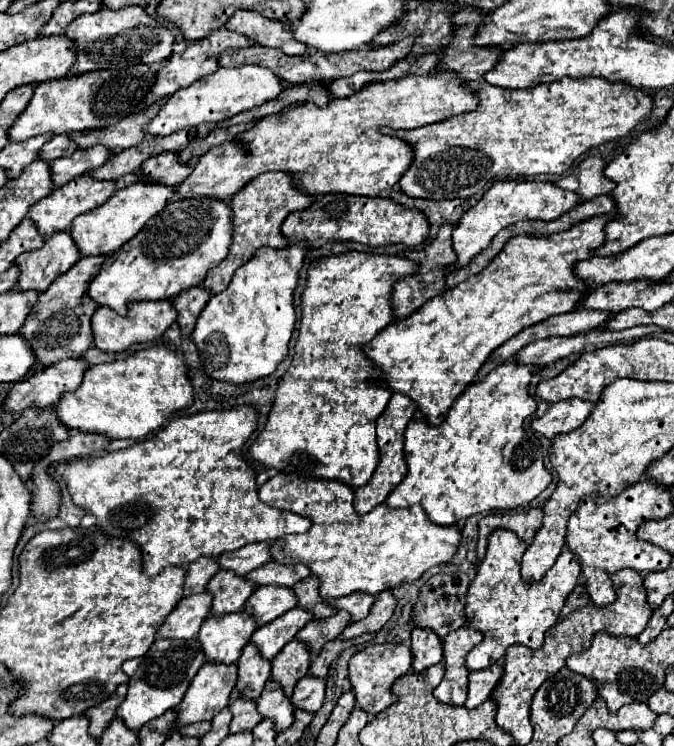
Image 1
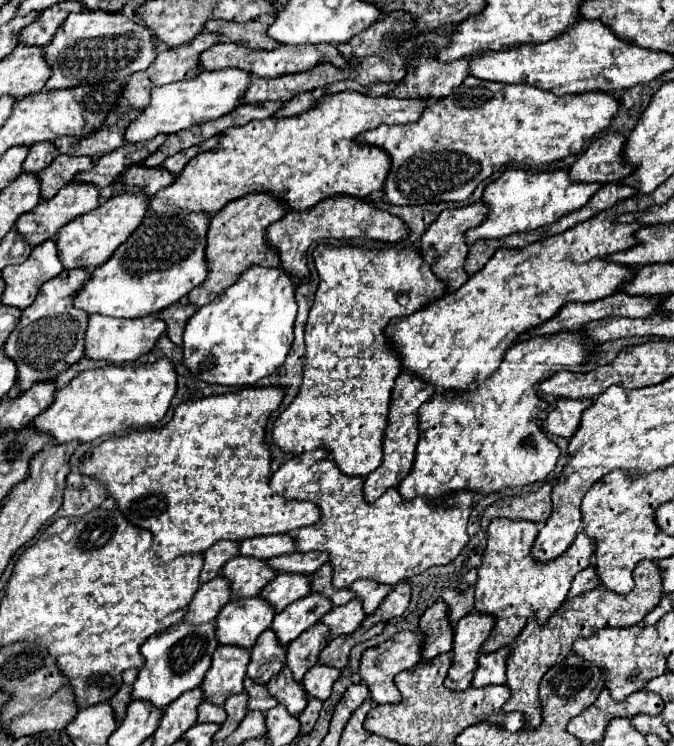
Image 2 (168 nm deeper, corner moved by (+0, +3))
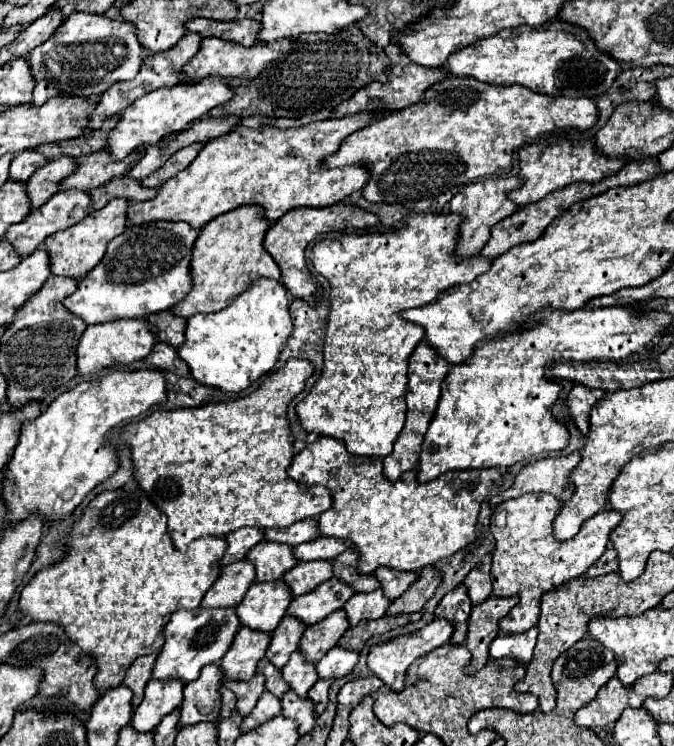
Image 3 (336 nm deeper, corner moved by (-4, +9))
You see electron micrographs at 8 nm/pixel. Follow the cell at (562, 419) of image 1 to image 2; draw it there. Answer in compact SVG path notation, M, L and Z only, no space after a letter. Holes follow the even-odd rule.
M560 398L558 406L548 414L544 426L550 434L572 438L574 432L580 428L582 412L592 404L588 398Z

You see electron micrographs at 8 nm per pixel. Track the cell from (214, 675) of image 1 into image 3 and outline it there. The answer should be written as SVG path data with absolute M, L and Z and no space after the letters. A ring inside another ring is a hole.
M240 628L232 646L220 660L222 678L224 680L250 680L268 644L270 644L270 634L252 632L250 628Z

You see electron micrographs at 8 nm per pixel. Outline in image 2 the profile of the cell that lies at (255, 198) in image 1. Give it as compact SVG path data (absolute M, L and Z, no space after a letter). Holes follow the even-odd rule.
M270 194L242 196L240 200L230 202L224 210L214 214L210 218L208 246L206 246L208 278L188 294L188 302L196 308L210 304L216 296L220 296L226 288L230 288L238 280L238 276L244 270L248 270L252 264L266 266L266 268L278 268L280 266L278 254L270 248L264 234L266 234L266 228L272 222L280 220L284 214L286 214L286 208Z

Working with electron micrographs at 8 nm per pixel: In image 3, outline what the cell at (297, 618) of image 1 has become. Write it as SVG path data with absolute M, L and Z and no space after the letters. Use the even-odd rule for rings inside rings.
M330 578L324 584L320 584L318 588L314 588L312 592L296 596L286 612L290 616L302 620L302 624L312 626L312 624L324 620L334 610L340 610L352 594L354 592L352 592L352 588L348 588L348 584Z

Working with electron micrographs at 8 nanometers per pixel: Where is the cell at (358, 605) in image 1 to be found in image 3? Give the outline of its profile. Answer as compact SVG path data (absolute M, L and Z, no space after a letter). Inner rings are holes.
M378 568L374 576L378 578L380 588L388 600L398 598L418 578L416 572L392 572L390 568Z

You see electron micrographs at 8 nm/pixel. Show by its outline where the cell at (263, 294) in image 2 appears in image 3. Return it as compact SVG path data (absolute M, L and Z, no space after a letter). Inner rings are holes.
M272 278L254 280L224 310L212 312L212 314L196 314L196 316L188 318L186 342L182 344L182 348L178 348L178 356L190 366L194 380L198 380L206 386L222 388L224 392L240 392L240 390L248 388L254 380L258 380L262 374L270 372L274 368L274 364L278 362L278 358L294 330L288 308L290 308L290 294L282 282L272 280Z

